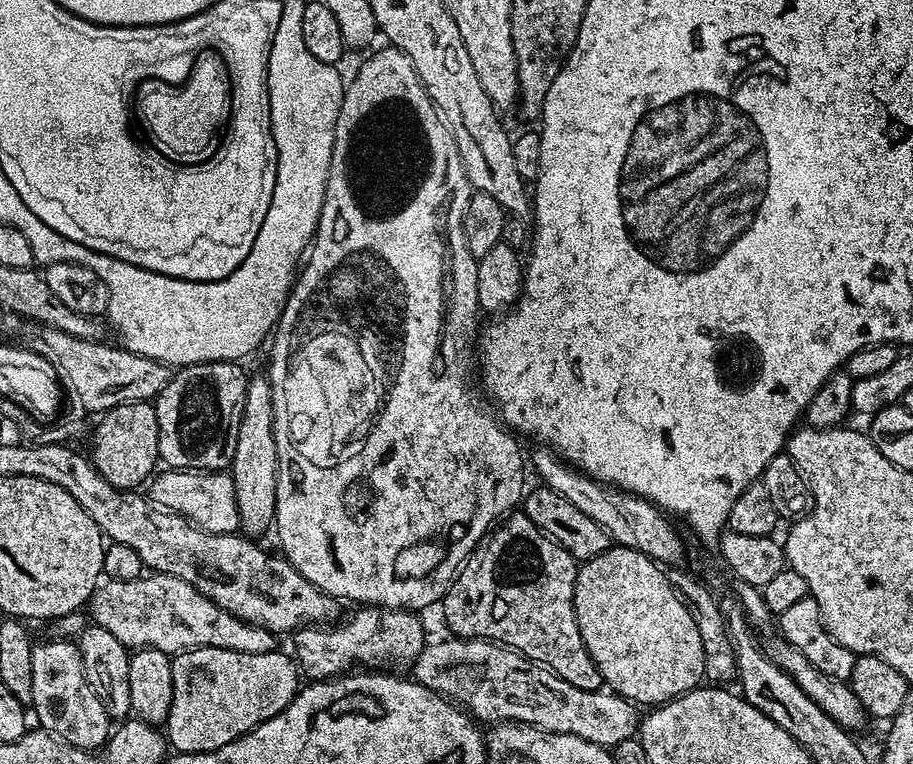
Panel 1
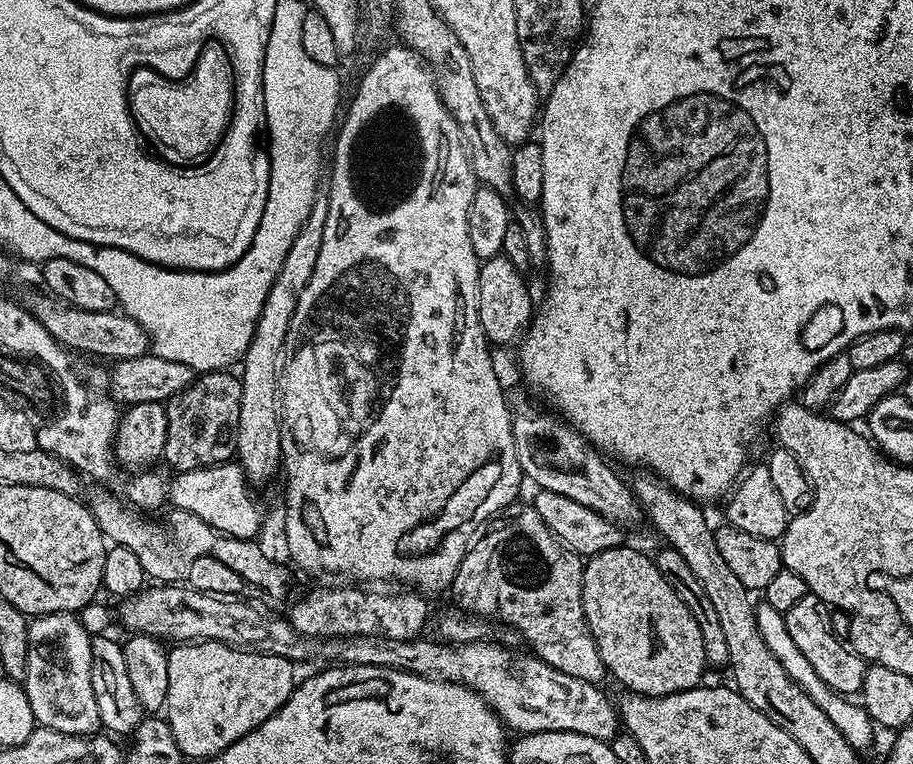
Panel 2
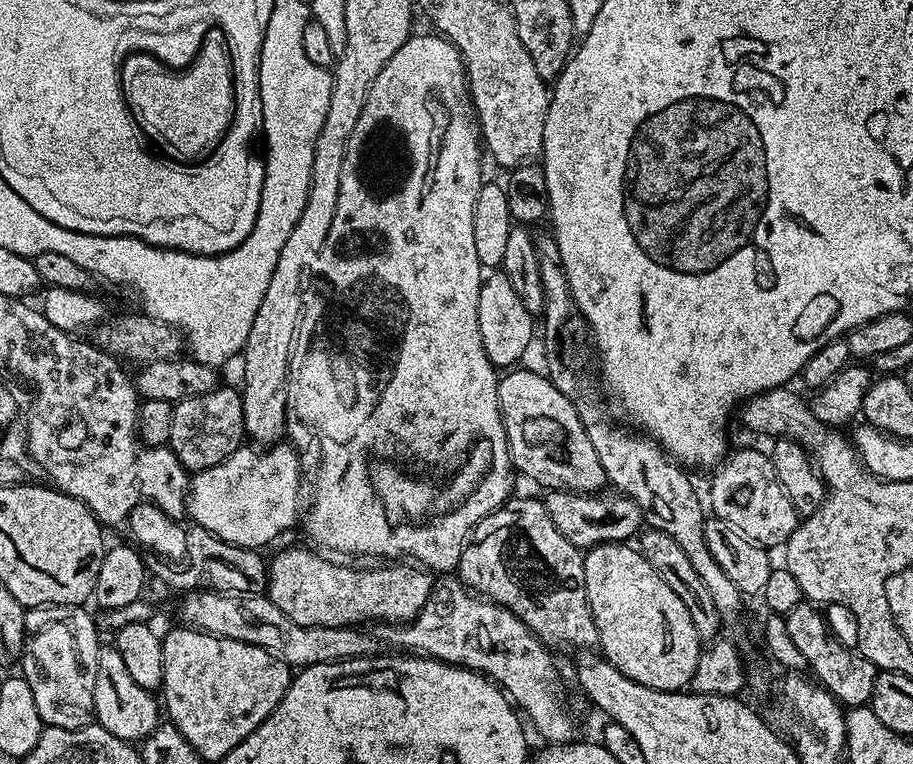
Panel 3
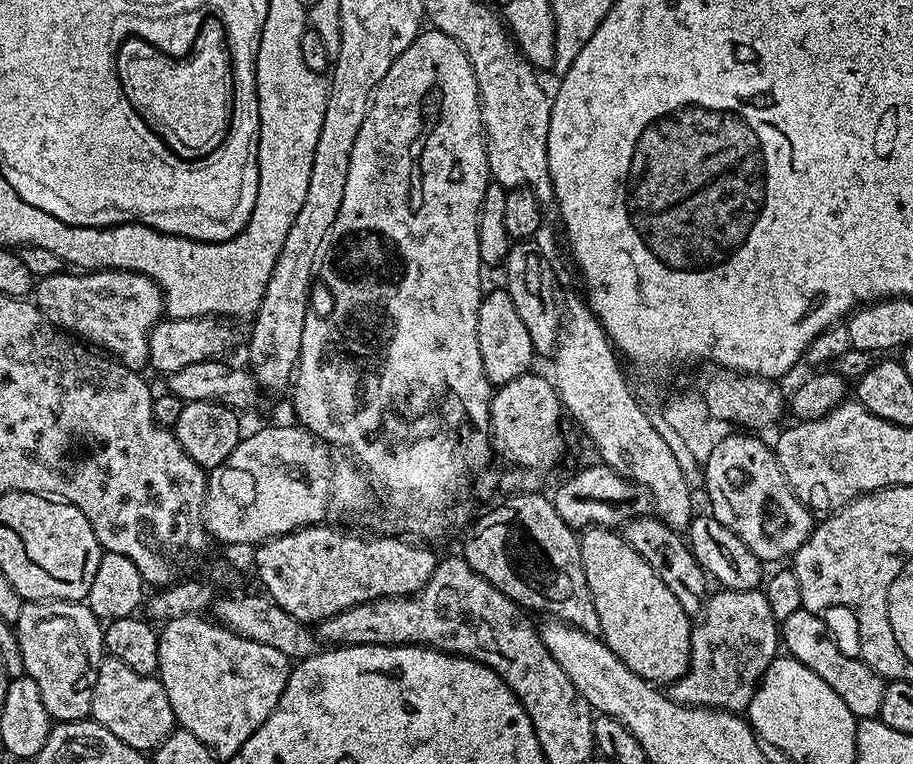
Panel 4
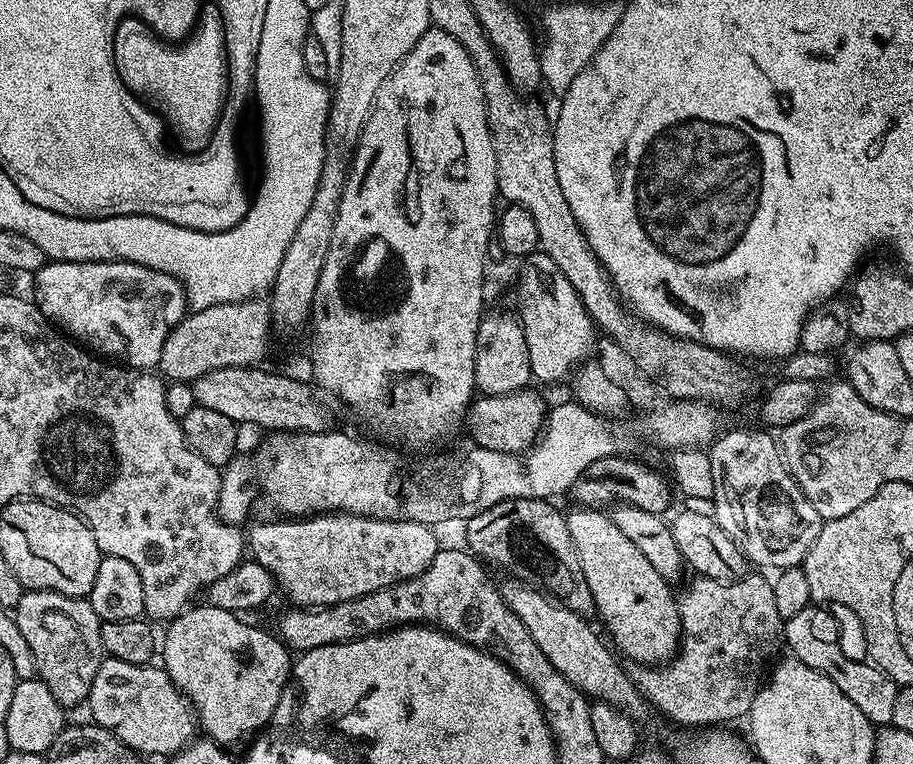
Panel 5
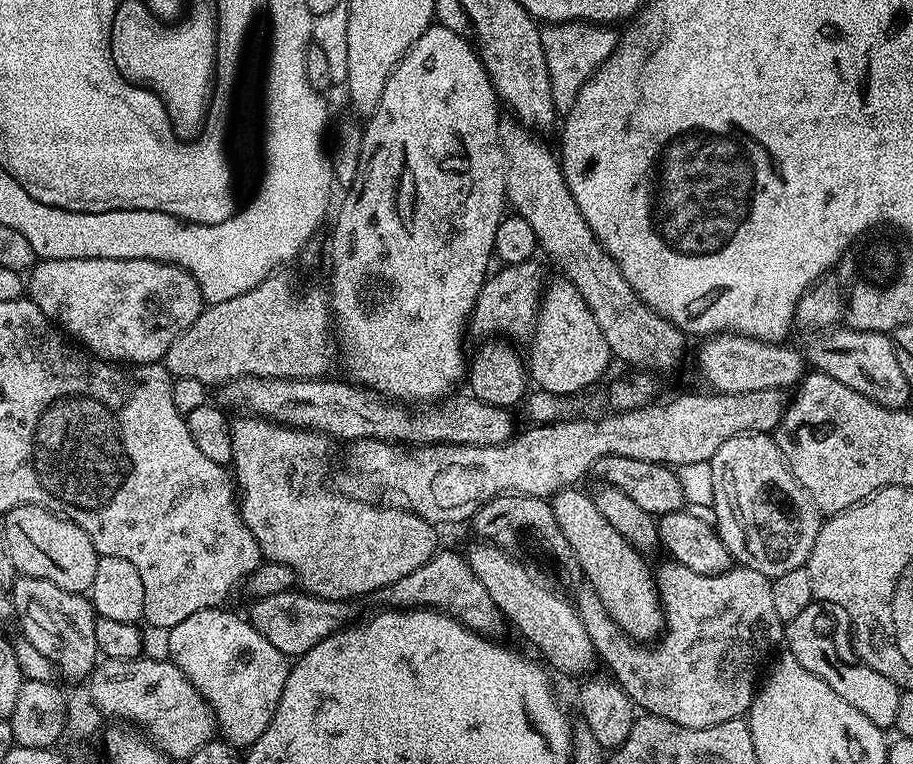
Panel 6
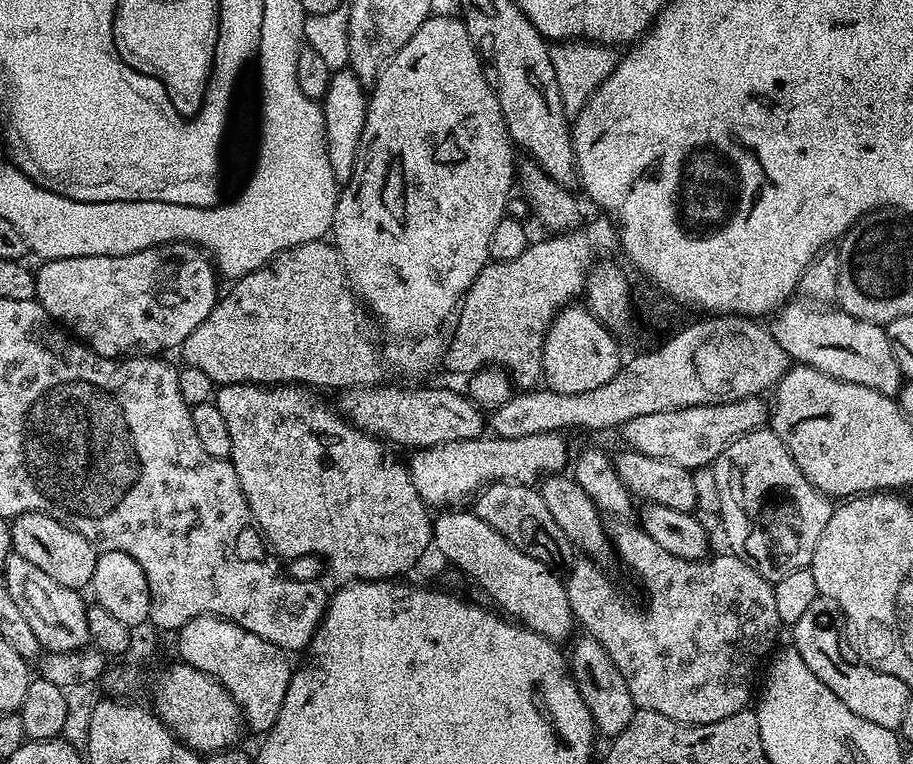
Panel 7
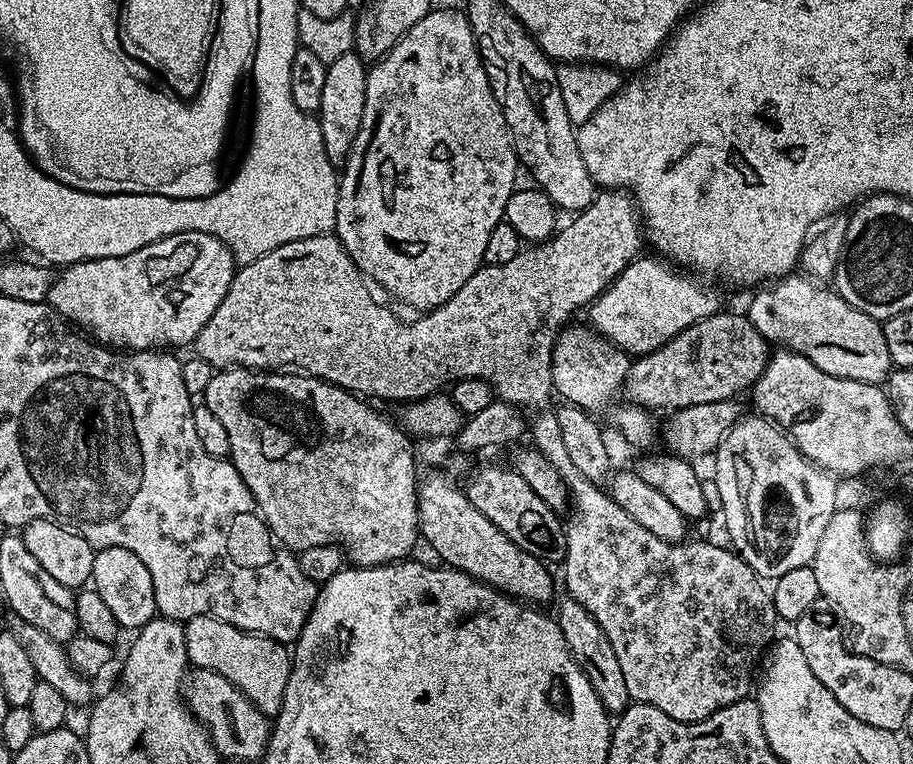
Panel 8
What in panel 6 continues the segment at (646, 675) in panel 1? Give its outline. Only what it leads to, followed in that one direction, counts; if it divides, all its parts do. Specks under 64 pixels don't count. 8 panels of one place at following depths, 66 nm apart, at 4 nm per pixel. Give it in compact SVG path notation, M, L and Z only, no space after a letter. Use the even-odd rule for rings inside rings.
M576 486L564 488L551 497L558 530L566 534L566 542L570 542L574 550L583 579L592 583L589 584L591 591L602 598L614 622L618 622L623 632L637 642L655 641L666 625L653 569L648 569L644 561L647 559L622 534L618 534L618 530L614 530L606 518L602 518L602 510L598 510L595 499L580 490Z

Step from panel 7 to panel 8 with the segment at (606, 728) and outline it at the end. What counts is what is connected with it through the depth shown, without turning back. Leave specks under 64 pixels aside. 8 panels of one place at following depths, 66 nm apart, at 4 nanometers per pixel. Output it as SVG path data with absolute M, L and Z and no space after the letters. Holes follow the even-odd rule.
M564 598L560 609L554 612L554 619L566 638L566 646L570 646L570 650L576 661L582 666L586 678L590 678L590 686L594 686L594 694L598 694L604 709L610 714L625 712L630 703L626 690L626 678L622 674L618 654L614 654L614 646L610 646L610 638L606 638L602 626L598 626L598 622L594 622L594 614L590 614L590 610L586 610L586 606L582 606L577 600Z

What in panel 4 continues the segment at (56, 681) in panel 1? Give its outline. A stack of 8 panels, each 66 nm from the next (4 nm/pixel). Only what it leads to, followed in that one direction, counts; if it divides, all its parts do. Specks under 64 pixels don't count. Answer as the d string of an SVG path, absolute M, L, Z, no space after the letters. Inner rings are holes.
M34 600L25 602L22 614L14 626L18 646L22 650L24 675L38 682L38 691L42 694L42 703L52 715L53 721L86 720L92 715L94 682L98 682L100 661L105 659L104 628L101 621L93 614L87 603L74 600Z

